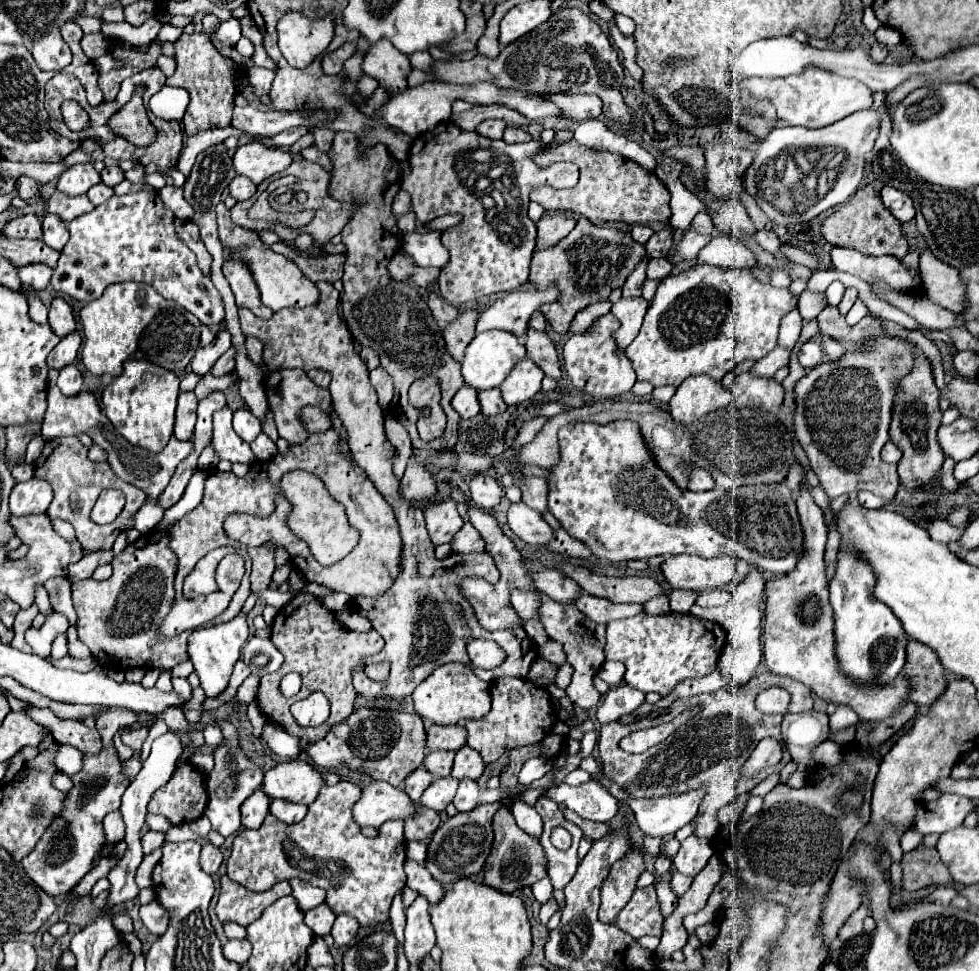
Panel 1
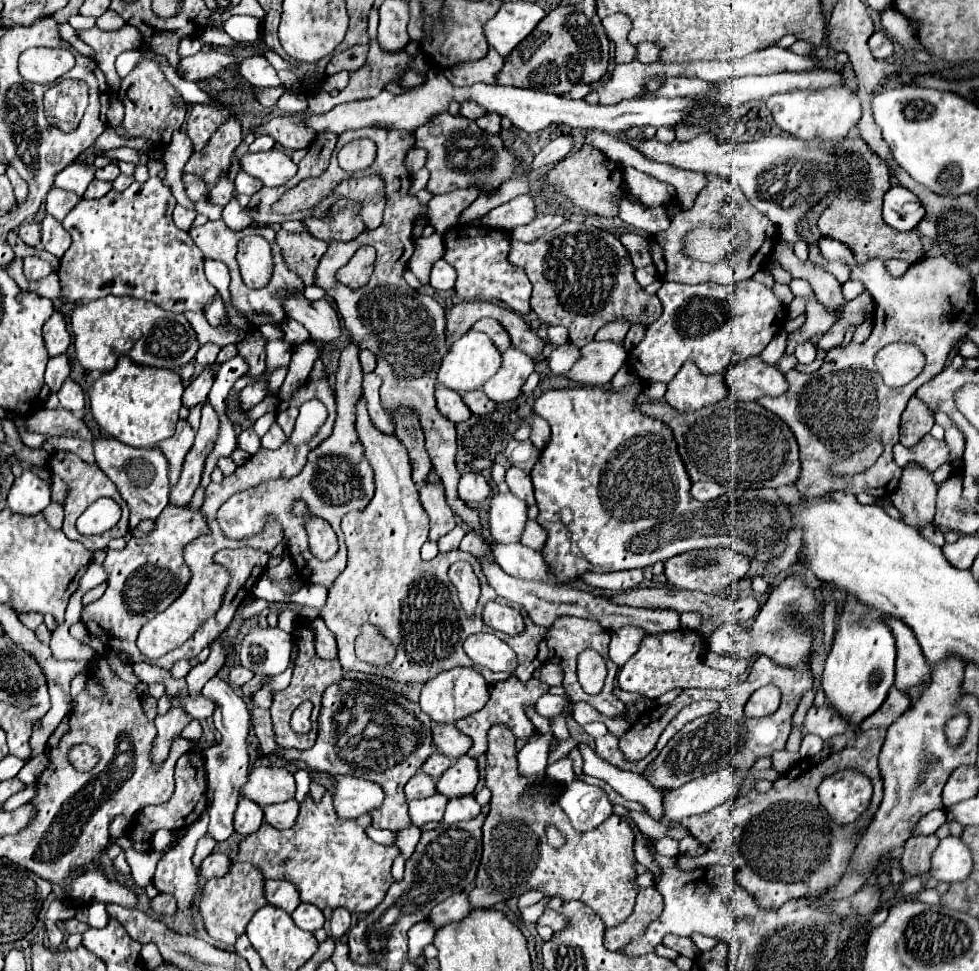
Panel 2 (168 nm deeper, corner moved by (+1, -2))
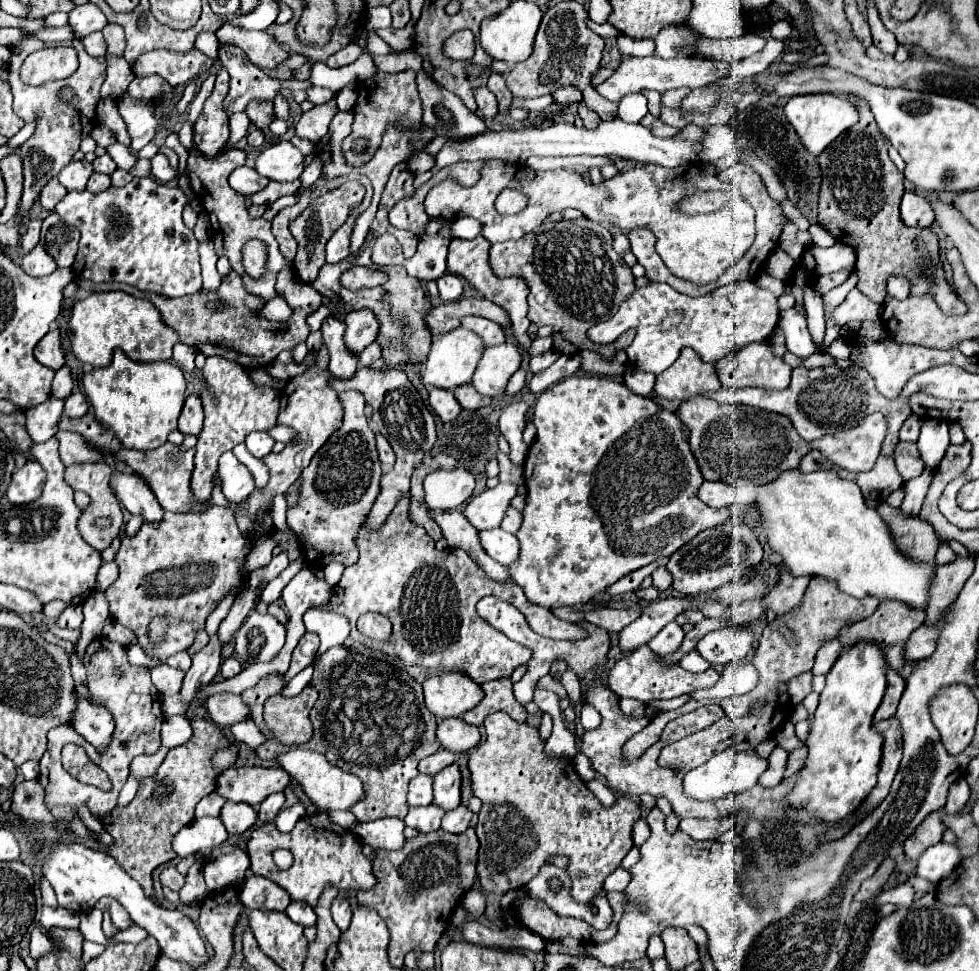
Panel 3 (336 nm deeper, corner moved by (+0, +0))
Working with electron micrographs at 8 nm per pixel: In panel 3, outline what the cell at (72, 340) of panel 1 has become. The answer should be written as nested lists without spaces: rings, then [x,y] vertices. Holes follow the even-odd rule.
[[[65,364],[63,368],[59,368],[55,372],[55,378],[53,378],[53,386],[51,386],[51,394],[57,396],[57,398],[63,398],[69,396],[73,392],[73,378],[71,378],[71,370],[69,366]]]

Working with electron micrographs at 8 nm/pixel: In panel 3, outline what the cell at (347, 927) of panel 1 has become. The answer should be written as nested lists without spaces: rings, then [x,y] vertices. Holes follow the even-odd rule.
[[[337,898],[337,900],[331,904],[331,914],[333,914],[333,920],[335,920],[335,924],[339,926],[339,930],[341,930],[341,932],[347,930],[349,922],[351,922],[351,906],[349,906],[349,902]]]

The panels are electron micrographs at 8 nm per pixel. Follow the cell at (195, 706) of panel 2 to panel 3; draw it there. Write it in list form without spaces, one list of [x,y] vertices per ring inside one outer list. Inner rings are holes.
[[[213,694],[205,702],[205,710],[209,718],[219,726],[229,726],[239,720],[249,718],[249,708],[243,704],[239,694]]]

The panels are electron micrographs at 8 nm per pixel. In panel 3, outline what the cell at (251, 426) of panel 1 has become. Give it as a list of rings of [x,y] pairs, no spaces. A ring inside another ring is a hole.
[[[251,432],[247,434],[245,438],[245,444],[247,444],[247,450],[255,456],[255,458],[263,458],[271,452],[273,448],[273,438],[267,434],[267,432]]]

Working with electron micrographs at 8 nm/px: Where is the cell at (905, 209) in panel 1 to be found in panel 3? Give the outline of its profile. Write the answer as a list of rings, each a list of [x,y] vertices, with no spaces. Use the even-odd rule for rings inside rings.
[[[905,192],[901,198],[901,220],[907,226],[923,228],[935,220],[935,212],[923,196],[915,192]]]

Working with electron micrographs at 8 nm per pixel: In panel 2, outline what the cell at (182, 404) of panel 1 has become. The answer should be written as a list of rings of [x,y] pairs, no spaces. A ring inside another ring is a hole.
[[[178,422],[176,434],[170,440],[164,440],[164,442],[160,442],[156,446],[166,456],[166,460],[168,460],[170,486],[174,486],[178,482],[180,472],[182,472],[182,464],[184,464],[184,458],[190,452],[192,444],[194,444],[194,432],[192,432],[190,424],[188,422]]]

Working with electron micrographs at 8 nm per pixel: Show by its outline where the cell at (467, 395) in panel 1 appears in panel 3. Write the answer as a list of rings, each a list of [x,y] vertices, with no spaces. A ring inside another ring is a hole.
[[[431,388],[429,392],[429,404],[435,410],[435,414],[443,420],[443,422],[451,422],[459,416],[461,406],[455,400],[455,394],[451,390],[443,390],[443,388]]]

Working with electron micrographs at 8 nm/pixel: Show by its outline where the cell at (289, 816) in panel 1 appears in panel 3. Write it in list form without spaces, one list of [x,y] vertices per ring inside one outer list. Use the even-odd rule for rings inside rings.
[[[277,792],[277,794],[271,794],[267,800],[261,802],[261,808],[259,808],[259,820],[261,822],[273,822],[277,818],[277,814],[281,812],[285,804],[285,794],[283,792]]]

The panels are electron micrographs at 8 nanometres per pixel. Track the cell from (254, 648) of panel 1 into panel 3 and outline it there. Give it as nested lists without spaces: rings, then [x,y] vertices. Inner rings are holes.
[[[253,610],[235,632],[235,644],[241,662],[271,662],[285,644],[285,626],[273,616]]]

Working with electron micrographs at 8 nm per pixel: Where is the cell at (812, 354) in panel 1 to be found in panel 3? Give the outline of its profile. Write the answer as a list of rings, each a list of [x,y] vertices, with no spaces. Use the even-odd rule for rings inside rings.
[[[795,308],[781,312],[779,326],[785,332],[785,346],[789,352],[793,352],[799,358],[809,358],[811,354],[817,352],[817,346],[811,340],[811,334],[807,330],[807,322],[803,316],[795,312]]]

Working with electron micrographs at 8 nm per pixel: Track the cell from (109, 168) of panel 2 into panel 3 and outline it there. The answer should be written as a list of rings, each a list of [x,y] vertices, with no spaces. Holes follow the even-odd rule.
[[[103,154],[103,156],[95,158],[93,168],[95,168],[95,172],[101,172],[101,174],[113,174],[115,168],[117,168],[117,164],[113,162],[113,158],[109,154]]]

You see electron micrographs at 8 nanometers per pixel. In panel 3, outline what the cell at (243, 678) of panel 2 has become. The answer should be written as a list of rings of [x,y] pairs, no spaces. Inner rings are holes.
[[[227,658],[223,664],[221,664],[221,674],[223,674],[223,678],[233,678],[233,676],[237,676],[241,672],[241,664],[239,664],[239,660],[235,660],[235,658]]]

